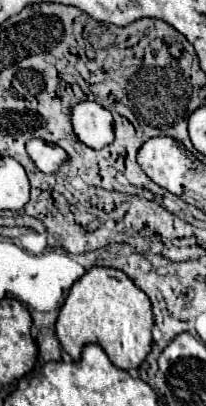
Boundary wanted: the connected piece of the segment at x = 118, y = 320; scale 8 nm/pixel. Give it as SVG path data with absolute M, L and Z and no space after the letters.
M93 267L89 269L71 289L69 295L59 311L59 321L57 321L57 335L59 341L63 345L63 349L75 359L81 359L81 351L85 345L89 343L97 343L103 347L103 351L109 355L111 363L119 369L131 369L131 367L139 367L145 357L151 351L153 345L153 337L151 337L151 329L153 329L153 313L151 313L151 301L149 297L119 269L107 269L107 267Z

